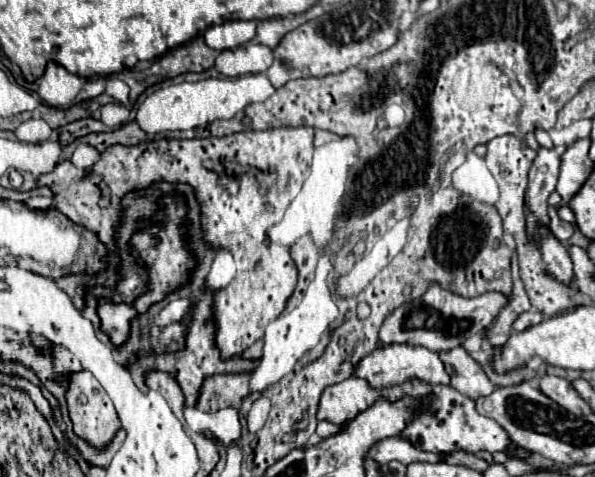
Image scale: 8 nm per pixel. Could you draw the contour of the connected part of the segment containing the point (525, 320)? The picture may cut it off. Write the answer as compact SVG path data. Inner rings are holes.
M530 309L530 311L524 311L514 323L512 323L512 329L514 331L524 331L526 327L532 327L532 325L538 325L542 321L542 315L538 313L538 311L534 311L534 309Z

